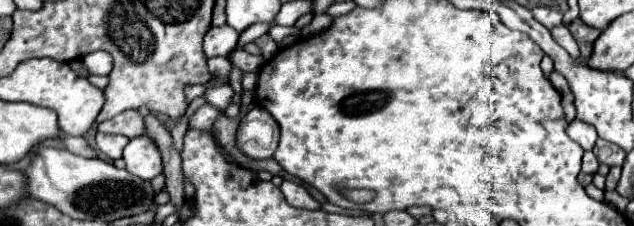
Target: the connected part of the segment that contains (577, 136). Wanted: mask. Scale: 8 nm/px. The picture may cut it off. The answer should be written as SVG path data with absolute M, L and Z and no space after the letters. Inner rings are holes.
M574 119L572 123L568 123L566 131L568 131L570 139L574 139L584 151L592 151L594 149L594 143L596 143L598 135L596 135L596 129L592 125L580 123L578 119Z

